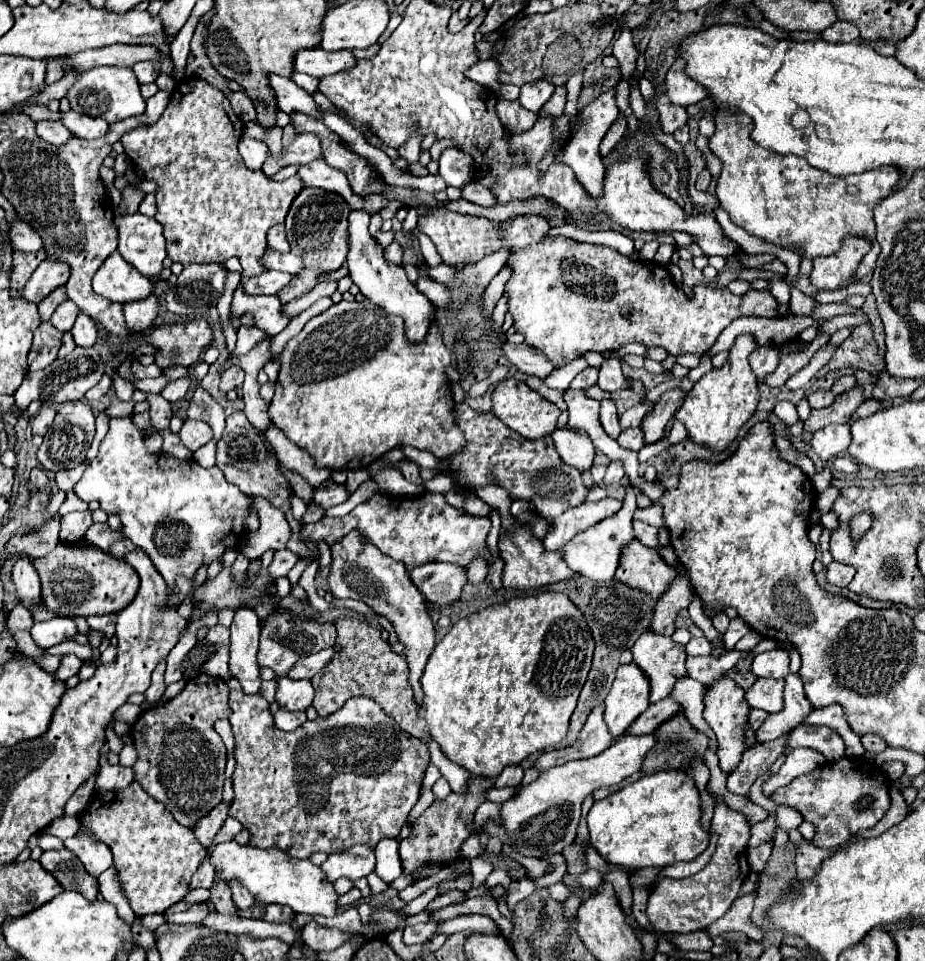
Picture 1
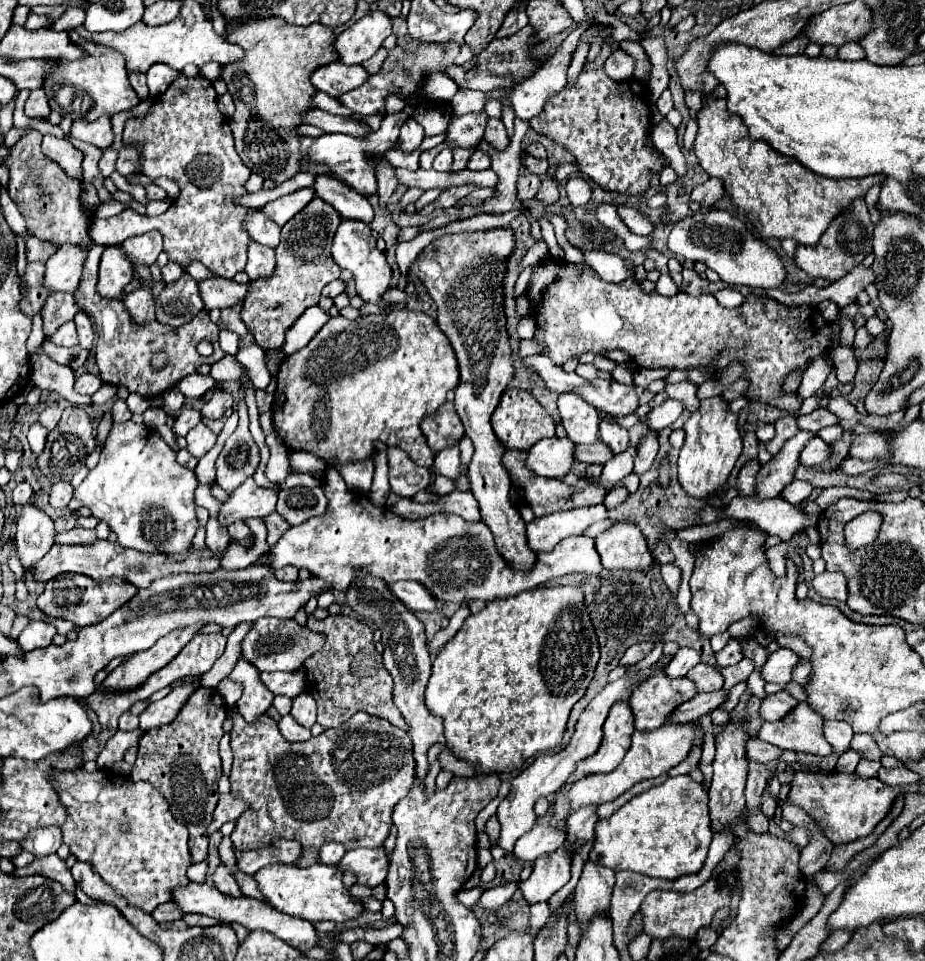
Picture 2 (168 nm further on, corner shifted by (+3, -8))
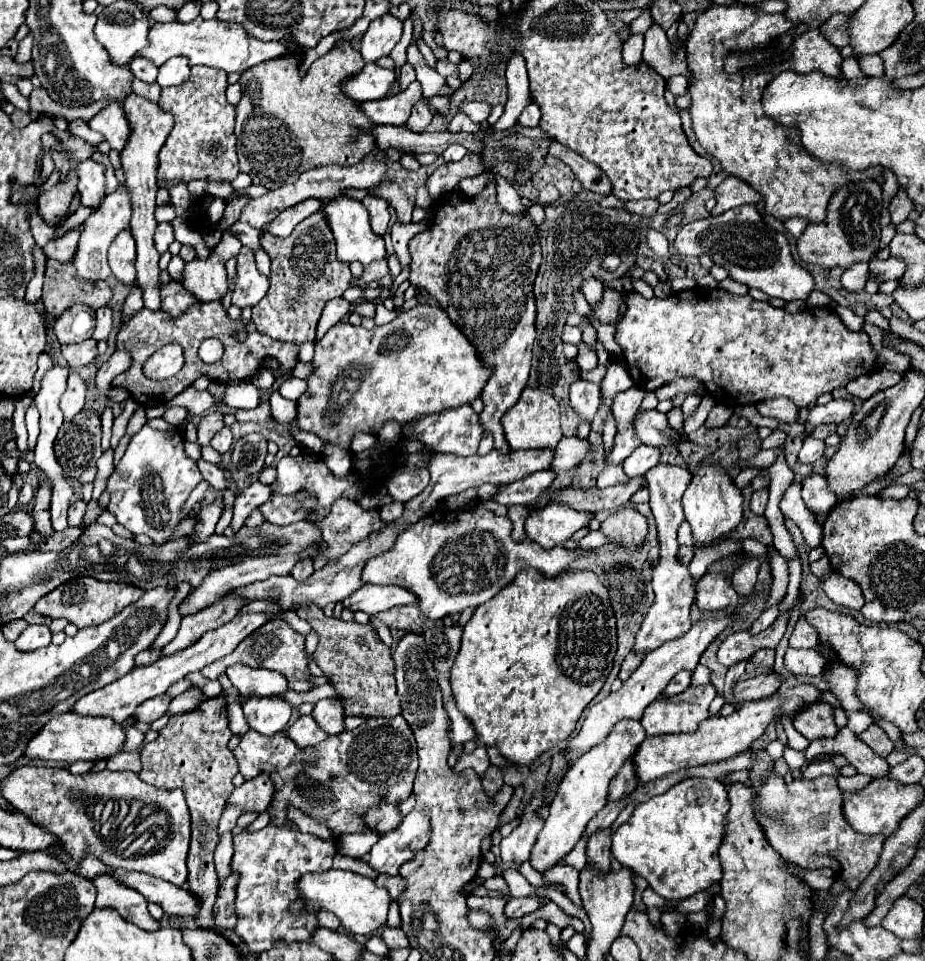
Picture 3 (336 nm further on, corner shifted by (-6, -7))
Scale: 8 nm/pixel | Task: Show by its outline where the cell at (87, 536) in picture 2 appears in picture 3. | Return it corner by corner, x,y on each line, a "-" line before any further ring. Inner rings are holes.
67,526
63,532
55,532
51,538
47,538
47,542
39,542
37,550
63,550
67,546
71,546
83,532
87,526

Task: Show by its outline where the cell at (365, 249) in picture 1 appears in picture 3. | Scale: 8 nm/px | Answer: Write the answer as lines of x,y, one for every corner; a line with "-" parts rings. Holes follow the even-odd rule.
339,198
335,202
329,202
323,210
327,214
327,222
331,222
331,230
335,234
335,244
337,244
337,258
341,262
355,262
357,260
363,266
369,266
371,262
387,256
383,238
371,230
371,218
361,202
351,200
351,198

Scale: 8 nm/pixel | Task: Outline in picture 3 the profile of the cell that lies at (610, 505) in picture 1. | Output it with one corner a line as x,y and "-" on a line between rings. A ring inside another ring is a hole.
547,504
529,514
525,532
543,548
553,548
565,544
583,526
589,526
593,518
593,512
577,512
563,504

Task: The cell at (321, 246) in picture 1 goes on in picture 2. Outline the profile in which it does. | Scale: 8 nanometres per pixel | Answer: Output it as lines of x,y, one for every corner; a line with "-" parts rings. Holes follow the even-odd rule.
312,199
294,219
282,227
280,243
276,251
276,271
270,279
250,281
250,295
244,299
240,319
254,333
262,349
280,349
284,345
286,331
296,319
312,305
318,305
322,289
340,277
340,267
330,255
334,231
338,229
338,211
326,205
322,199

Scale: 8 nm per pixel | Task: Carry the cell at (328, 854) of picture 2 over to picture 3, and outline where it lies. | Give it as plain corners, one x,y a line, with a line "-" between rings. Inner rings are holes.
343,834
337,838
337,852
351,858
363,858
377,840
379,834

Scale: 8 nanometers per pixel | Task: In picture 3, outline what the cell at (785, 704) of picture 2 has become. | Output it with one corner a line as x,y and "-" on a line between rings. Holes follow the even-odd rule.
813,702
811,706
803,706
803,710
793,716
793,726
807,740
821,736
829,738
837,730
831,716
831,706
827,702

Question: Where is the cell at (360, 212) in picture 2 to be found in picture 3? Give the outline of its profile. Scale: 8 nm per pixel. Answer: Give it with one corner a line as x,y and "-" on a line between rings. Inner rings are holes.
365,196
363,200
363,206
369,210
371,214
371,228
375,230
375,234
385,234
387,230
387,224
389,224
389,206
383,198
377,198
377,196

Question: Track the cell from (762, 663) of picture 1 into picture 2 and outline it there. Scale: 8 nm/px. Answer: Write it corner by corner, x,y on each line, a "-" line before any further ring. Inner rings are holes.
778,649
776,653
772,653
762,669
762,677
766,679
766,683
780,683
786,685
792,681
792,669
798,665
800,657
790,651
790,649

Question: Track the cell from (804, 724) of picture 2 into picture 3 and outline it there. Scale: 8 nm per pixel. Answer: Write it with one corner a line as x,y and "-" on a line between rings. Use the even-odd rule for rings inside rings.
839,728
837,734
831,738
811,740
809,748
805,750
805,758
809,762
825,752
843,754
847,762
857,768
859,774
869,774
873,778
883,778
889,774
889,764
881,756
877,756
857,734
851,734
851,730
847,728

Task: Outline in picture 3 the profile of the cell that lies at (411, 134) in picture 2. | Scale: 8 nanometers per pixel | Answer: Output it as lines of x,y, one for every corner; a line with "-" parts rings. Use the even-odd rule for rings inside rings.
419,100
415,106
413,106
413,112
407,120
407,128
413,130
413,132
425,132
425,128
431,124
431,110
425,106
423,100

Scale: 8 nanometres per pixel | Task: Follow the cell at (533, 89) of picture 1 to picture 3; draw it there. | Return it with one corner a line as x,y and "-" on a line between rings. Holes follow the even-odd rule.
531,102
523,112
521,112
521,116
519,116
519,124
521,126
537,126
539,124
539,118
541,118
541,108
535,104
535,102

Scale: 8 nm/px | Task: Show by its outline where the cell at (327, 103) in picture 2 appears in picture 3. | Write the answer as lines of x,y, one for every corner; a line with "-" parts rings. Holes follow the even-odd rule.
415,80
409,84
407,90
399,92
397,96
391,98
381,98
381,100
371,100
371,102
361,102
359,110
373,122
373,124
389,124
389,122
399,122
393,126
405,126
413,104
423,96
421,84

